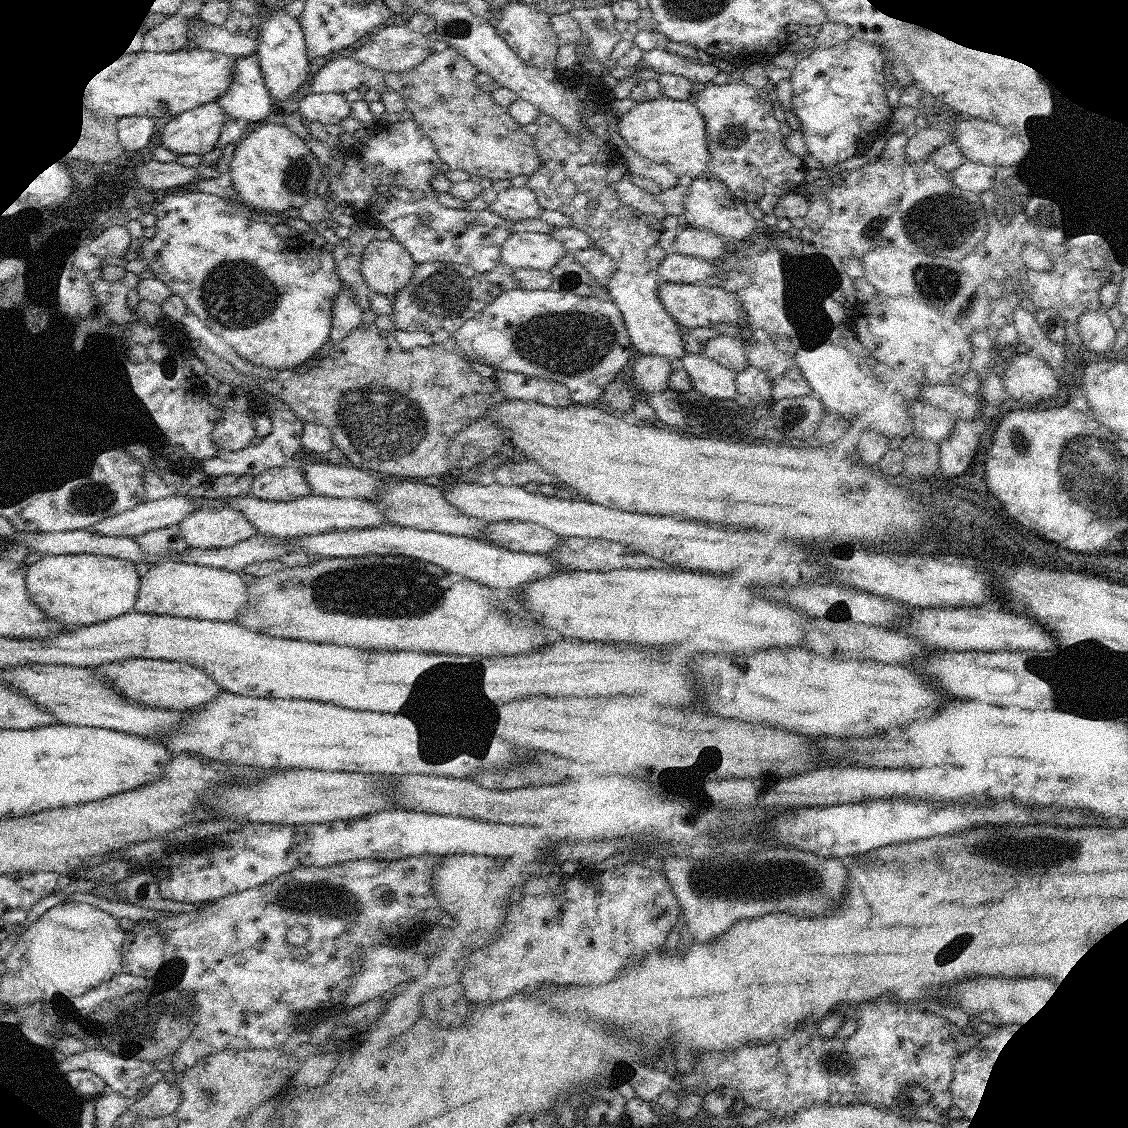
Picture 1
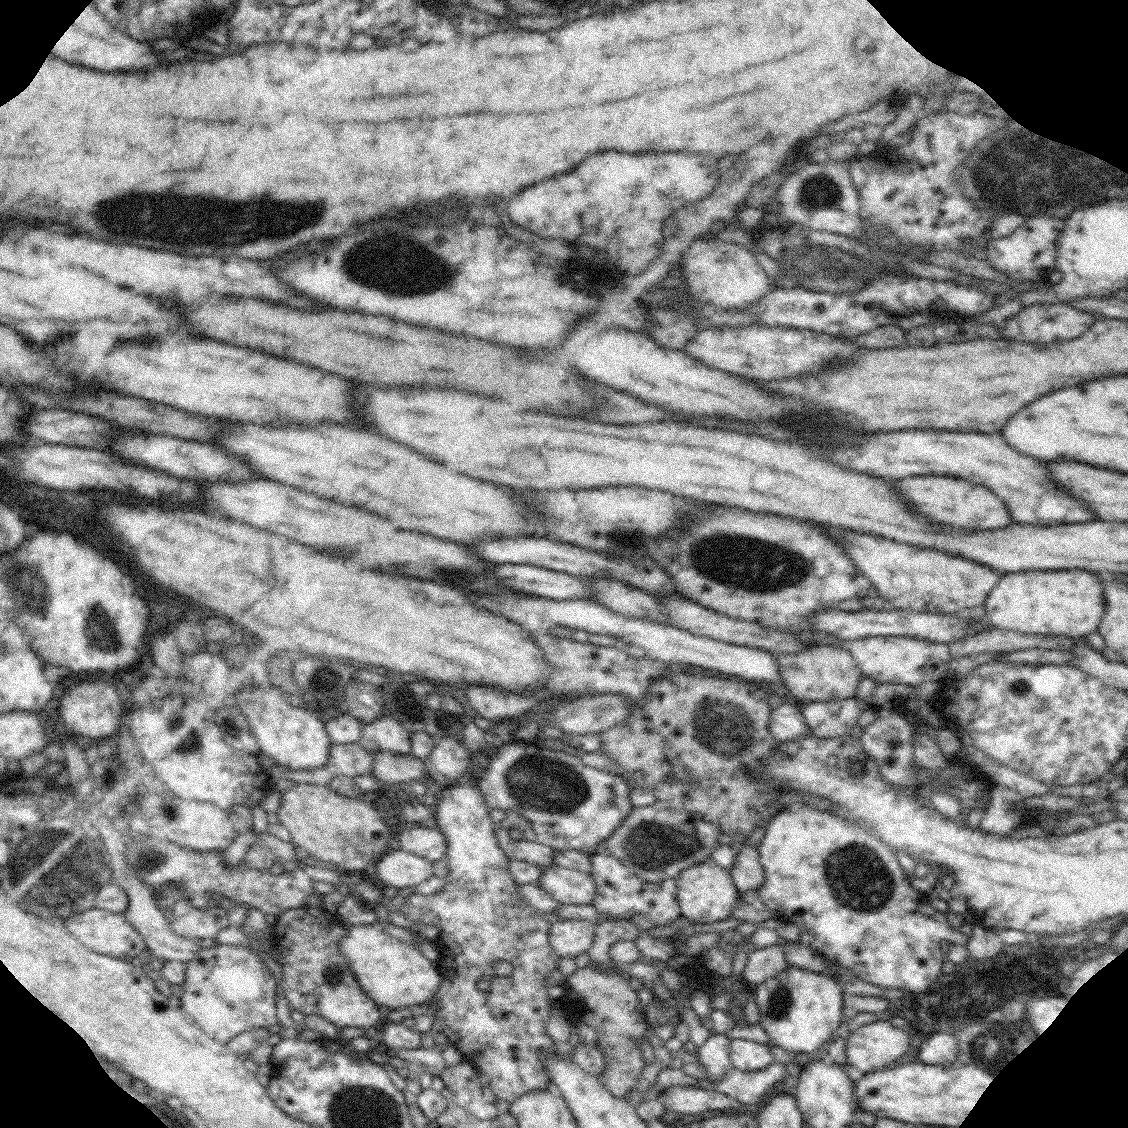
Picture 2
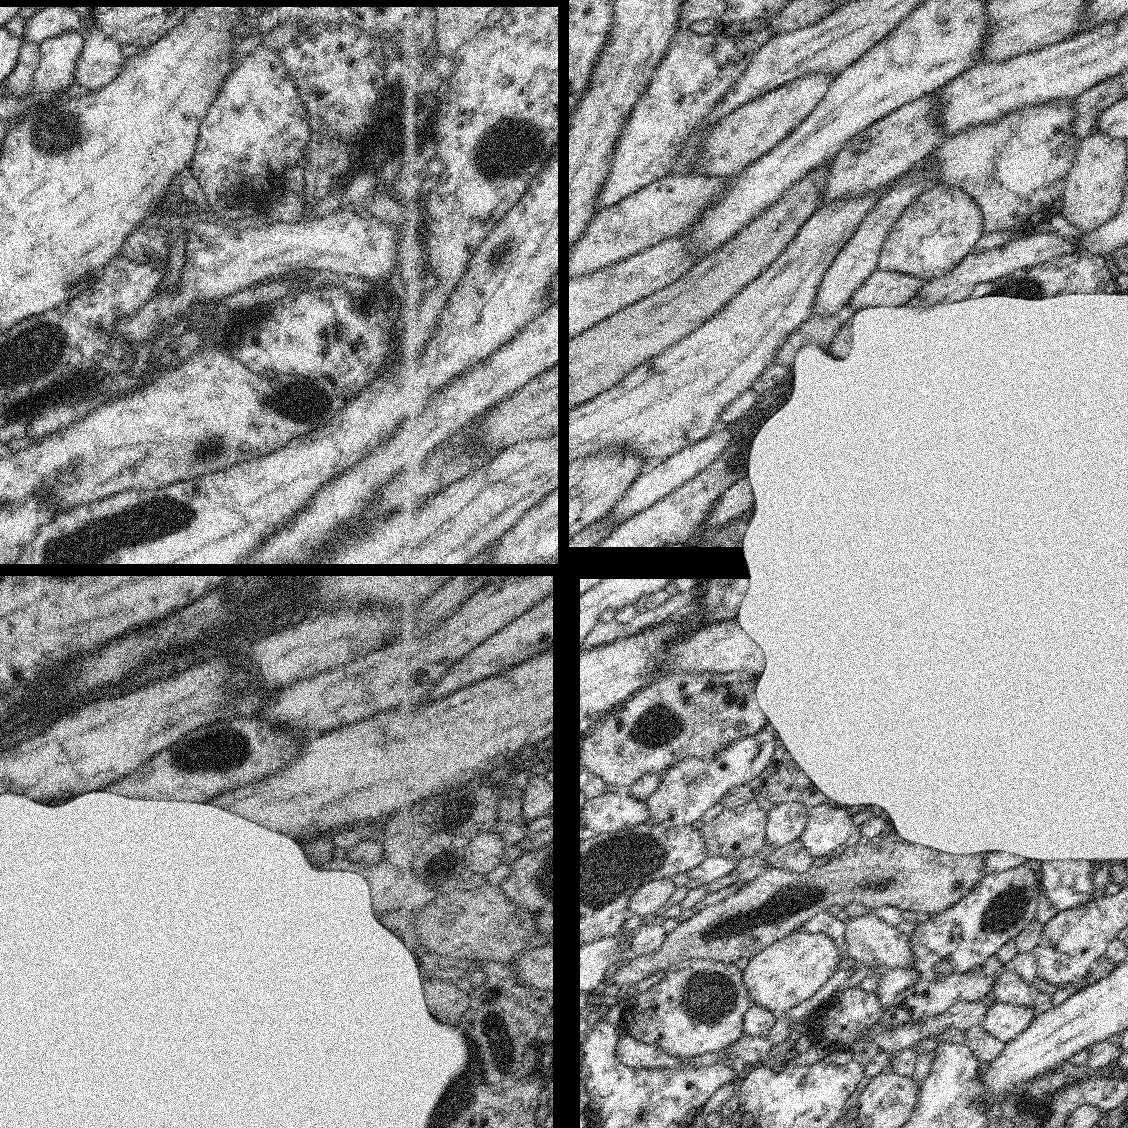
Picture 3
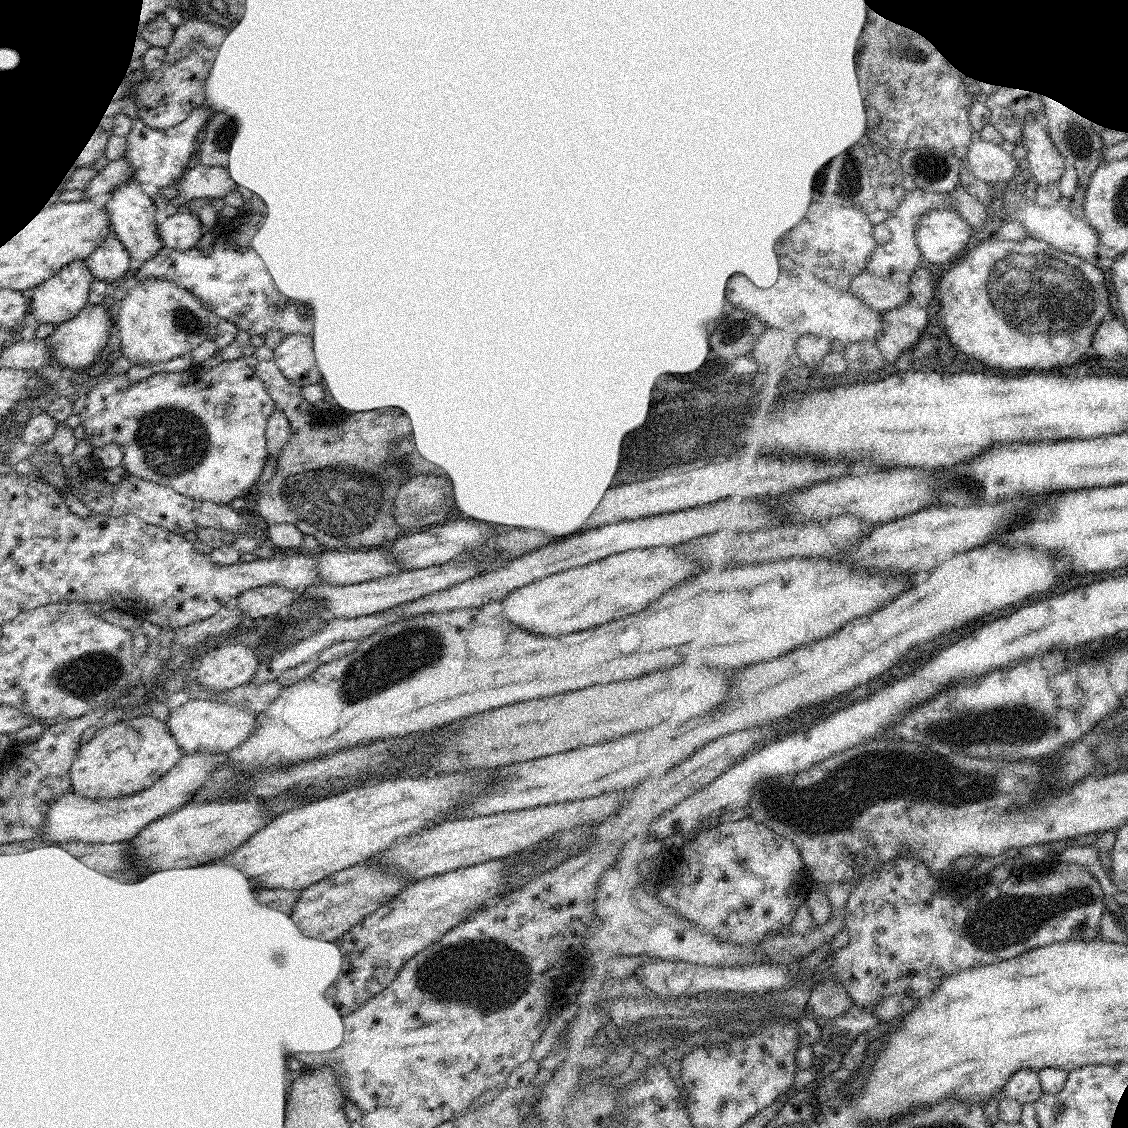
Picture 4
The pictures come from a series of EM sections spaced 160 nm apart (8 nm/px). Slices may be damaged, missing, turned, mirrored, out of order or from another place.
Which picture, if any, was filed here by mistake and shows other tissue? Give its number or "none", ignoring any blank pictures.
none

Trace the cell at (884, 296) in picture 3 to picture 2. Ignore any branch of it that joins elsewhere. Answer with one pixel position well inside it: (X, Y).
(930, 583)

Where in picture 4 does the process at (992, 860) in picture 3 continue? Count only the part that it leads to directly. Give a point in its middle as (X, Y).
(211, 180)

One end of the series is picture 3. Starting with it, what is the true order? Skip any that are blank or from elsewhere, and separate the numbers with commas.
3, 4, 1, 2

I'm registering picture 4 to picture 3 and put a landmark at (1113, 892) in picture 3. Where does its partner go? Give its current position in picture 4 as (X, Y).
(142, 113)

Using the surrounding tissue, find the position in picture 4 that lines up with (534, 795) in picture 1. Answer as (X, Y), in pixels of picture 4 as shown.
(621, 790)

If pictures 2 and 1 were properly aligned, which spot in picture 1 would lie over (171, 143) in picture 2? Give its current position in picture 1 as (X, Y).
(1009, 930)

